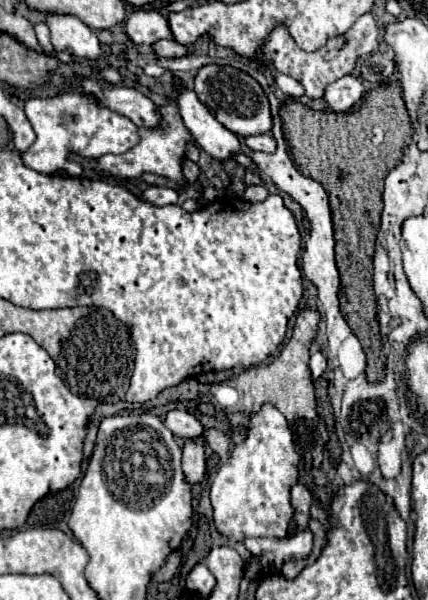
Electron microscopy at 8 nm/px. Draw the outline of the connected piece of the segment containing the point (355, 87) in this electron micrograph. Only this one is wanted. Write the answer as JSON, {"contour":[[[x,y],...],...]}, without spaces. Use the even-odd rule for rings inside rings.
{"contour":[[[343,76],[339,80],[335,80],[333,84],[329,84],[325,88],[323,100],[327,102],[327,106],[333,112],[345,112],[349,110],[359,98],[363,96],[363,84],[361,80],[353,78],[353,76]]]}

